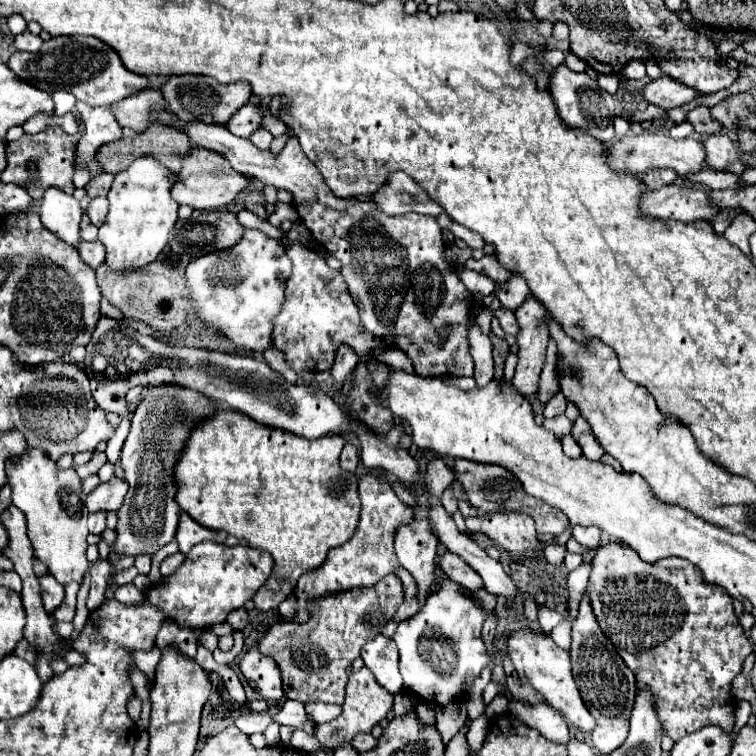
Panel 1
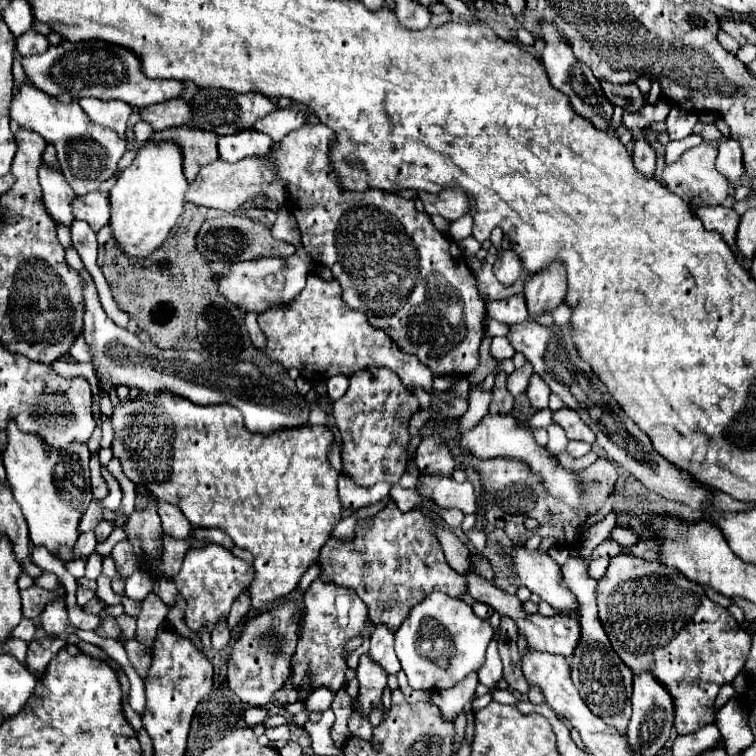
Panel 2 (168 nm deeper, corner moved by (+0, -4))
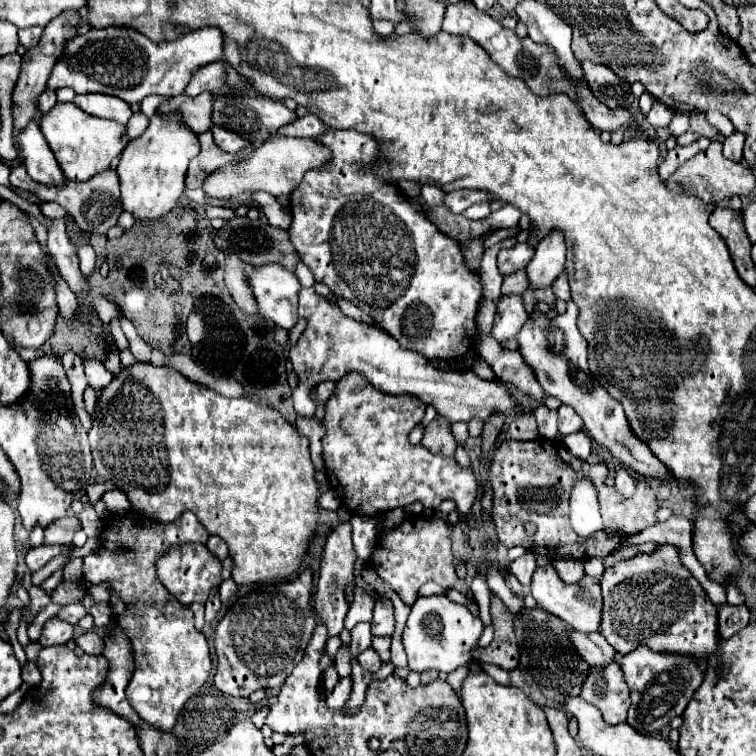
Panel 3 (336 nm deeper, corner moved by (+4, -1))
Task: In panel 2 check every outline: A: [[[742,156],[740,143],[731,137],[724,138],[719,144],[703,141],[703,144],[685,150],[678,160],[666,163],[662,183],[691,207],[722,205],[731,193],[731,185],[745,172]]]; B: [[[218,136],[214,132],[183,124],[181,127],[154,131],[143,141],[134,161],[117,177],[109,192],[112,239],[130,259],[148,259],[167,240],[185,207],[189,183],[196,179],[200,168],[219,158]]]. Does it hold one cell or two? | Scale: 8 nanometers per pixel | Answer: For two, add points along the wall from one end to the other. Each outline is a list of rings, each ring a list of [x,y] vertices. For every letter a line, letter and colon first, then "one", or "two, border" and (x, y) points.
A: two, border (717, 144), (714, 167), (731, 184)
B: two, border (148, 140), (170, 140), (179, 147), (182, 173), (188, 183)

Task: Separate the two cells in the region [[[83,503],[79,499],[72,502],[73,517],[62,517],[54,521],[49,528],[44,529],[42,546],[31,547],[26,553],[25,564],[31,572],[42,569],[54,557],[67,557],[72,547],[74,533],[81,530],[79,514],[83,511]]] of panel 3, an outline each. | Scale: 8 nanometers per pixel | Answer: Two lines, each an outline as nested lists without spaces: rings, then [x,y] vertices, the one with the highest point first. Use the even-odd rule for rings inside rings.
[[[75,499],[71,505],[74,511],[73,517],[62,517],[61,520],[54,521],[49,528],[44,529],[44,545],[72,545],[74,533],[81,530],[79,514],[83,511],[82,504],[79,499]]]
[[[42,545],[38,547],[31,547],[26,553],[25,564],[31,572],[36,572],[42,569],[54,557],[67,557],[72,545]]]

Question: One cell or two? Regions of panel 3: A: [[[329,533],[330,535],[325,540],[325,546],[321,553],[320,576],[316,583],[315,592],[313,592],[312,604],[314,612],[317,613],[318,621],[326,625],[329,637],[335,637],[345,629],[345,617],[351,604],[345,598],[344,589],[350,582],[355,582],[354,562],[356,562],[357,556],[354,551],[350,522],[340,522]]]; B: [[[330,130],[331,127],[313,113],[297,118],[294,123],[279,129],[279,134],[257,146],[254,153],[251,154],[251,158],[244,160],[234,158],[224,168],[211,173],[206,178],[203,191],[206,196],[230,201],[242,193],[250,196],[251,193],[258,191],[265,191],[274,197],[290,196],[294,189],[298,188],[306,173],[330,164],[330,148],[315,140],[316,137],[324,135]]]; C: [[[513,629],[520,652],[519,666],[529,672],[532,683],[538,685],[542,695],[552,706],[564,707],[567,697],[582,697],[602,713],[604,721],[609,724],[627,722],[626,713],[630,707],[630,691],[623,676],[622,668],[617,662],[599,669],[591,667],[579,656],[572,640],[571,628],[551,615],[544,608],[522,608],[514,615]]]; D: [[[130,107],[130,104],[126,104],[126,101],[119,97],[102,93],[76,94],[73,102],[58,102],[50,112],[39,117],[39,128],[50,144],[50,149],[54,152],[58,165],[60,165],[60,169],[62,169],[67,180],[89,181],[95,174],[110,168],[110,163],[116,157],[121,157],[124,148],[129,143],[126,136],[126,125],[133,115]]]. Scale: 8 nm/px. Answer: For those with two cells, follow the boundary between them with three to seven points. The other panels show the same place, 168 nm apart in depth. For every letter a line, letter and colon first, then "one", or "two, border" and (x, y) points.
A: one
B: two, border (278, 134), (296, 137), (314, 139)
C: two, border (592, 667), (581, 686), (579, 696)
D: two, border (73, 101), (79, 108), (90, 115), (108, 118), (113, 122), (125, 125)

